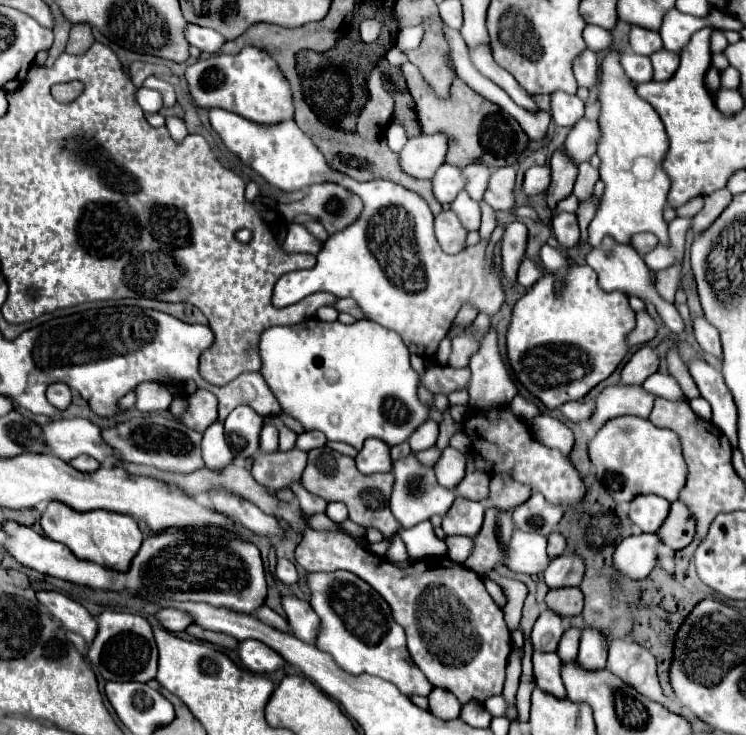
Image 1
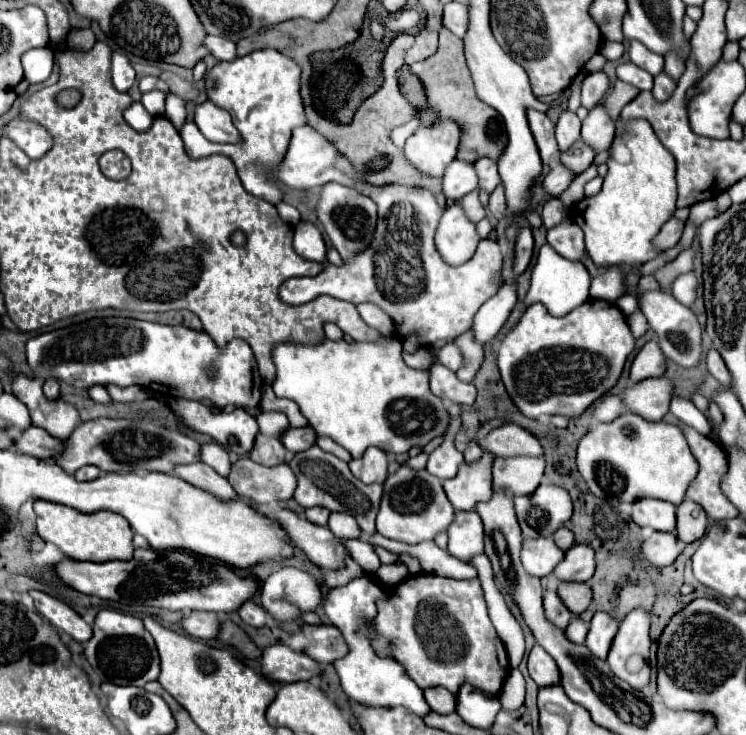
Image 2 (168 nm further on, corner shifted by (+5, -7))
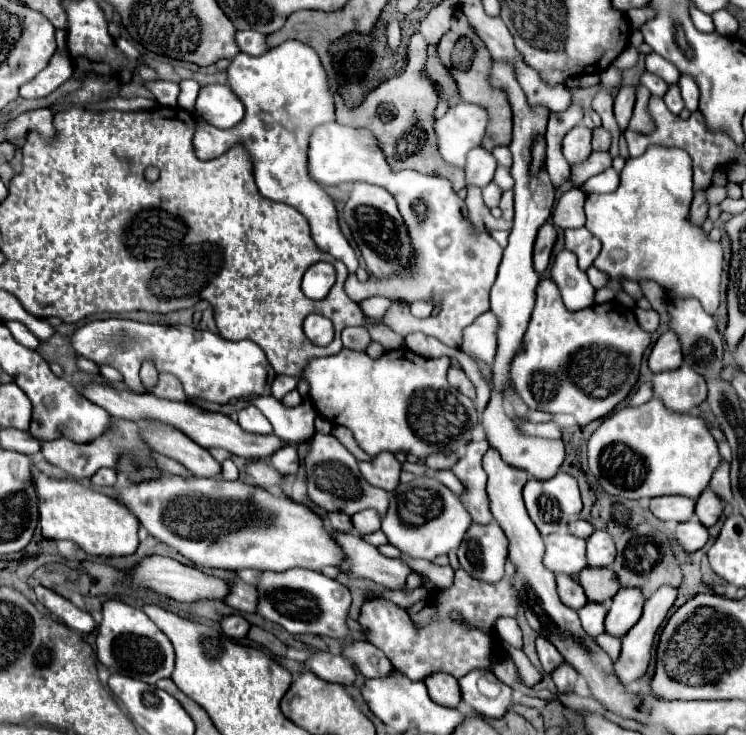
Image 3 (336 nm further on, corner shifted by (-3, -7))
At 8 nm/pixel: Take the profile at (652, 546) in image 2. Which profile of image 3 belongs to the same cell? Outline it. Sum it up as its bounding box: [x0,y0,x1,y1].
[674,520,708,552]

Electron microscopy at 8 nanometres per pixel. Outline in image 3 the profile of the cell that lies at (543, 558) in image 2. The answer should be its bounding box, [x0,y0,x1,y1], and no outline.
[544,534,586,574]

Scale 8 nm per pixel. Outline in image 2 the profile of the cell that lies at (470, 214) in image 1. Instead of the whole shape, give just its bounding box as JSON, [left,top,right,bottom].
[460,192,484,222]

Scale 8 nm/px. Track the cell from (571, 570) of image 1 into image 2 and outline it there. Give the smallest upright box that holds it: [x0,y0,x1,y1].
[552,544,594,582]

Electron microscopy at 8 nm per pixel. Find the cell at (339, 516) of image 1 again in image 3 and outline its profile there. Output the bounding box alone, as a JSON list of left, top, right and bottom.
[352,510,380,534]

